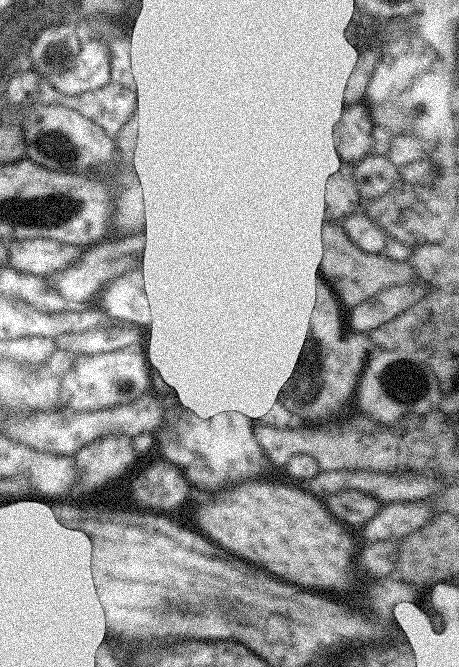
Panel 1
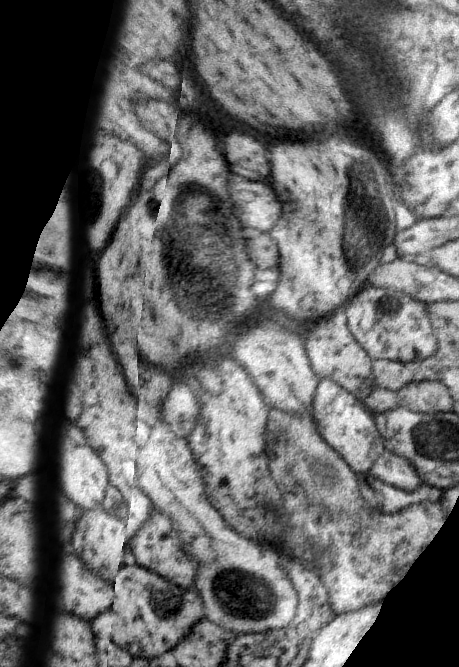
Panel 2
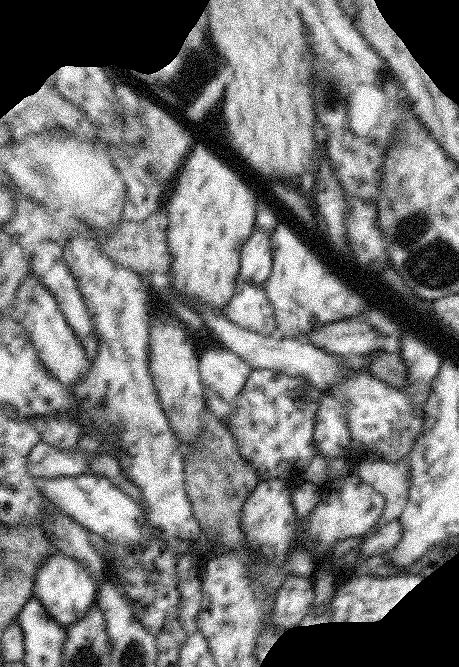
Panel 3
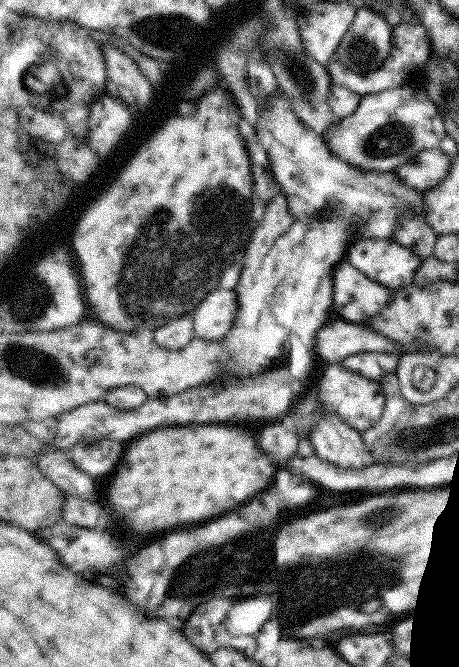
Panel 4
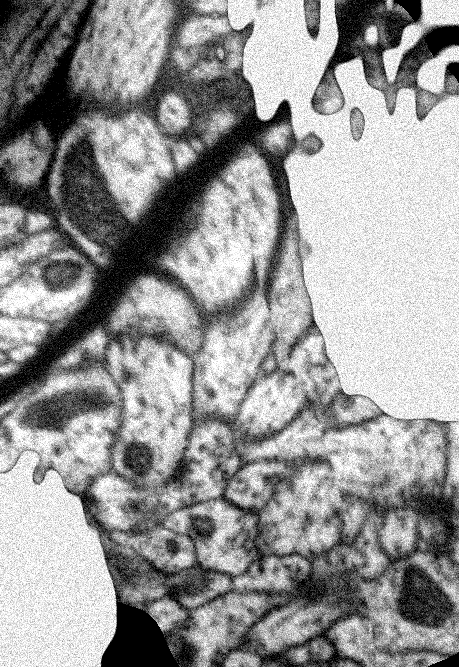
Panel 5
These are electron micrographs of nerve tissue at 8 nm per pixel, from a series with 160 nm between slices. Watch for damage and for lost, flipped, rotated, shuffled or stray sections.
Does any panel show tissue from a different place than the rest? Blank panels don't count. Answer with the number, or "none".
none

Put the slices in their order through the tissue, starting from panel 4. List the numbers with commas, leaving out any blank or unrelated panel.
4, 1, 5, 2, 3

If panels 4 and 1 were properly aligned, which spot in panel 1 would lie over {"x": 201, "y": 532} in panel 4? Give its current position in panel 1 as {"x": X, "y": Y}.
{"x": 234, "y": 576}

